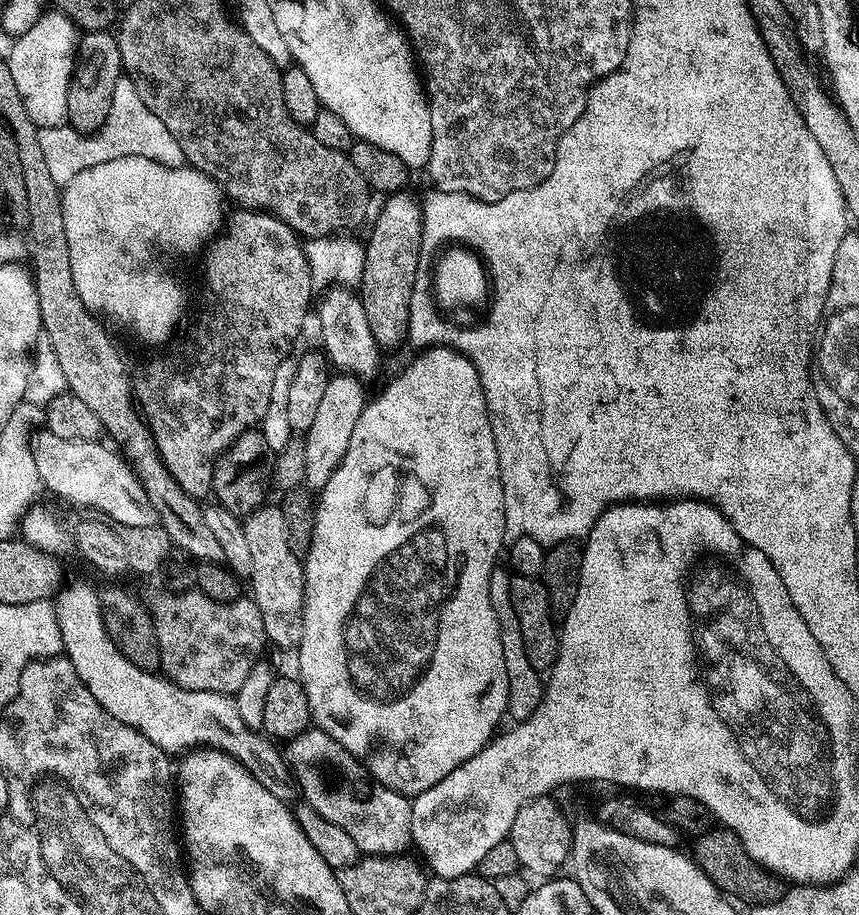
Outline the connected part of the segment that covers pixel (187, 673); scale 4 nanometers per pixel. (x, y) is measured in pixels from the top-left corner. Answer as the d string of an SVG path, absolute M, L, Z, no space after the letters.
M199 590L166 592L152 612L160 651L159 671L186 690L236 694L251 667L265 655L262 610L256 601L211 600Z

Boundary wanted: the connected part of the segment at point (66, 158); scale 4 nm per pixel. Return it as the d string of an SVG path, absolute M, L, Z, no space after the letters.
M128 74L121 75L120 81L114 86L110 114L97 132L81 134L70 126L42 128L38 134L38 143L42 149L42 158L58 186L66 185L79 171L119 156L138 155L172 168L185 163L182 146L174 142L174 134L166 130L162 118L158 118L158 114L154 114L154 110L150 110L142 98L138 98L138 90Z

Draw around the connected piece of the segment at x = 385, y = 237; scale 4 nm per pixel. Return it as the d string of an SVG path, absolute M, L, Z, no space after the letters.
M407 191L394 192L380 208L372 233L364 244L364 269L360 275L358 295L362 310L366 310L366 323L374 342L382 350L396 348L408 336L408 327L414 324L414 289L416 272L422 266L422 234L424 221L422 208Z

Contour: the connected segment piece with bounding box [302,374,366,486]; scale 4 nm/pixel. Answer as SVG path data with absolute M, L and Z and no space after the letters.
M347 374L333 375L326 382L326 390L320 399L314 423L310 425L310 430L303 433L302 436L306 454L305 485L323 486L326 482L330 482L330 474L334 474L334 470L338 470L338 466L346 454L346 446L350 446L350 434L354 432L354 426L366 403L366 395L364 396L361 387L363 385L359 379Z

